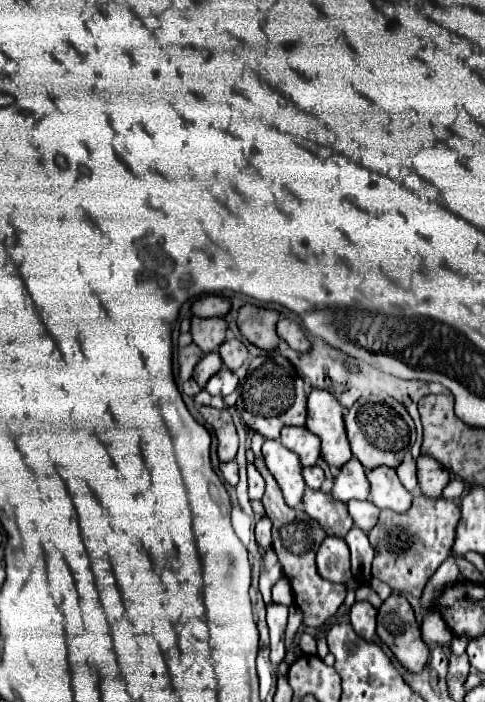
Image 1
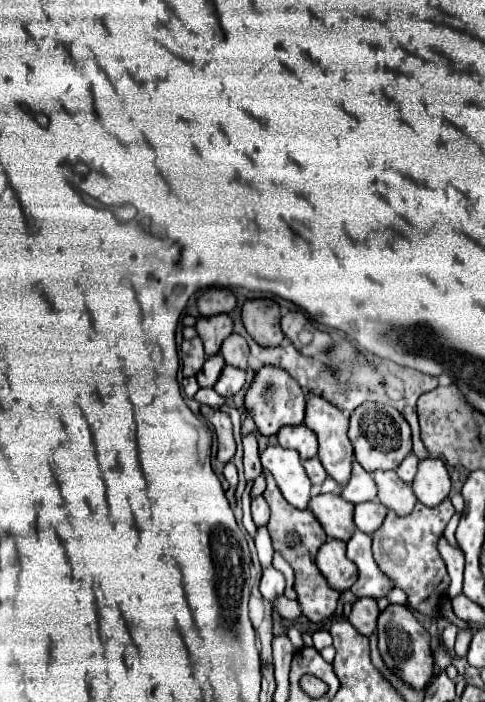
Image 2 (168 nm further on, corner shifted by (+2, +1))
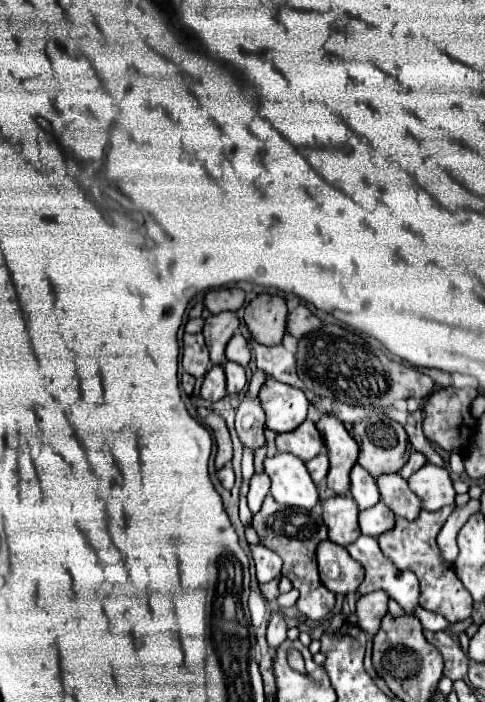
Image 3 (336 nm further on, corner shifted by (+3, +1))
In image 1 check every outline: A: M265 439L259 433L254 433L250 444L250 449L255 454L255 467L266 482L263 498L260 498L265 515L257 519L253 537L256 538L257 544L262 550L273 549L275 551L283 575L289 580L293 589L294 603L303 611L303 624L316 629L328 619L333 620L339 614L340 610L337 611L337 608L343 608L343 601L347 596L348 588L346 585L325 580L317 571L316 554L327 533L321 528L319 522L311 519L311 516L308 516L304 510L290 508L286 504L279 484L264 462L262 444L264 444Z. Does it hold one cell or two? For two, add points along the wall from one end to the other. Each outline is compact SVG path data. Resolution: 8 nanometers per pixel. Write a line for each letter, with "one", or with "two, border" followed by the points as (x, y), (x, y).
A: two, border (266, 514), (271, 523), (272, 548)

